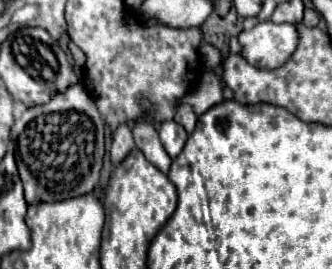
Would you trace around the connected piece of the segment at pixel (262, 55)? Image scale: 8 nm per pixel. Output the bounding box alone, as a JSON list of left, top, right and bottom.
[238,21,298,69]

